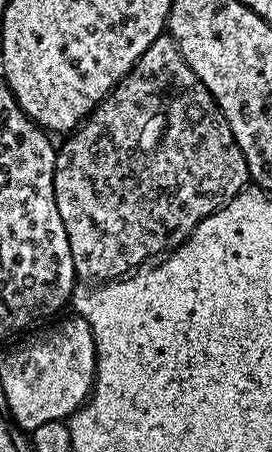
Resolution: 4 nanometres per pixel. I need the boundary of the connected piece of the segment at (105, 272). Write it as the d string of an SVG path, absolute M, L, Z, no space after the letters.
M168 33L159 35L153 41L151 48L147 48L147 52L143 52L143 56L139 56L139 60L133 65L131 72L127 72L127 76L123 76L123 80L113 89L112 94L107 95L90 112L88 118L62 142L65 143L57 146L57 159L55 160L55 208L59 208L59 220L63 220L63 228L67 232L67 244L71 244L71 260L77 278L92 280L97 284L124 278L132 274L134 270L144 267L168 254L169 251L177 249L178 246L182 246L189 238L189 233L204 218L226 206L251 182L247 160L227 124L223 112L217 106L211 92L203 84L203 80L199 80L199 76L195 76L195 72L191 72L187 60L183 60L183 56L179 52L177 43L169 37Z

